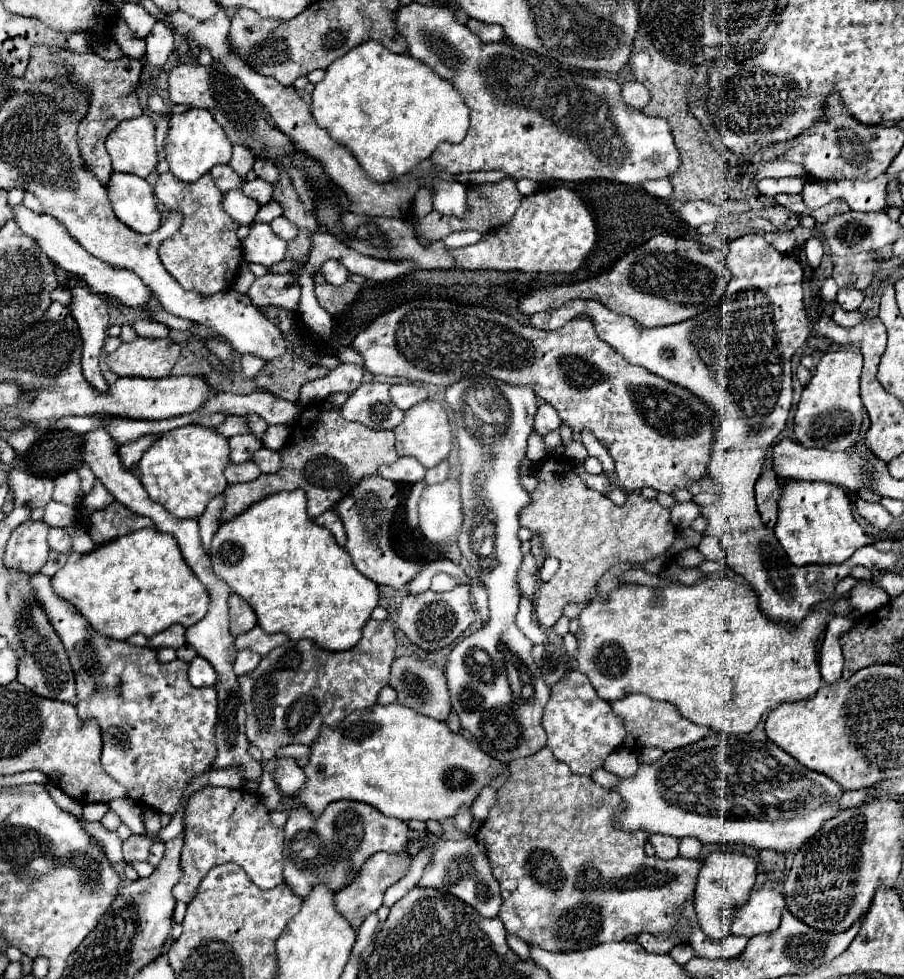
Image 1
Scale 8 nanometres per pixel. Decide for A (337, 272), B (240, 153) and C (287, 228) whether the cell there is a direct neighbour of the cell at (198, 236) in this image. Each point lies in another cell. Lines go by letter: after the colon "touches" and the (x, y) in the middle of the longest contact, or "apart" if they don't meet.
A: apart
B: apart
C: apart

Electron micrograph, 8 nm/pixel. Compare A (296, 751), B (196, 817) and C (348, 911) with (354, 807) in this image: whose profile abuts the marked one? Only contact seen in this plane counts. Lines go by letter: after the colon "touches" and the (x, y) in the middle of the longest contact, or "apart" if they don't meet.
A: apart
B: touches (283, 855)
C: touches (371, 855)

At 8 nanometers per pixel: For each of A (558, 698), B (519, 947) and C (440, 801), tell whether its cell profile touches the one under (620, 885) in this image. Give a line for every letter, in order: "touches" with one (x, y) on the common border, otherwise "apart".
A: touches (565, 763)
B: touches (522, 939)
C: touches (508, 776)

